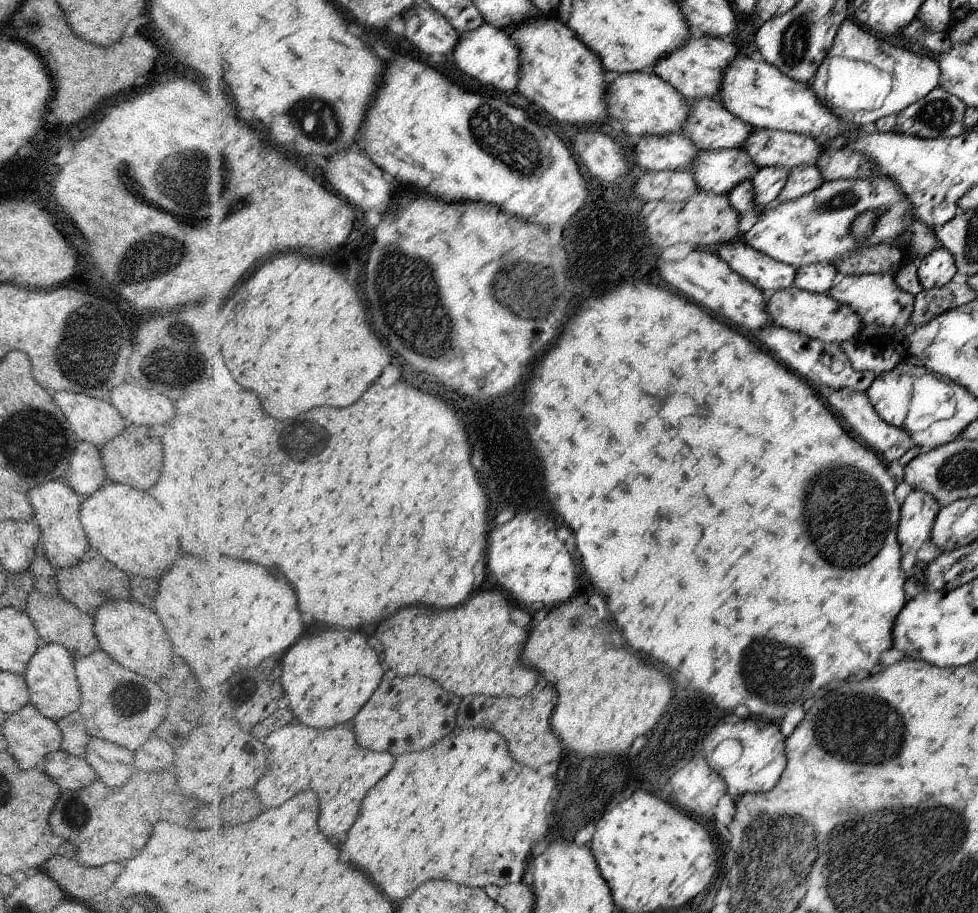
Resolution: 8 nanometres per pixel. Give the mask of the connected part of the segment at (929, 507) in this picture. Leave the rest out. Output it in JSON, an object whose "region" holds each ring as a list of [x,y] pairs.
{"region":[[[912,491],[902,504],[897,540],[910,562],[932,563],[943,552],[933,542],[933,529],[941,507],[937,499],[925,491]]]}

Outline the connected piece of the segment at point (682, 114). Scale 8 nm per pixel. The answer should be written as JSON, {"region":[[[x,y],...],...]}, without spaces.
{"region":[[[647,70],[612,75],[606,106],[608,106],[608,121],[617,120],[620,126],[624,127],[623,132],[632,137],[634,134],[642,137],[679,132],[682,124],[686,124],[690,116],[688,100],[681,91],[677,91],[665,79],[658,78],[657,74]]]}

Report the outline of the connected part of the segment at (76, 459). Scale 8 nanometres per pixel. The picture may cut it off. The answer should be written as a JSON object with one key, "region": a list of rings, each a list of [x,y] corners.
{"region":[[[80,441],[70,464],[68,478],[64,481],[83,498],[105,484],[106,473],[98,447],[88,441]]]}

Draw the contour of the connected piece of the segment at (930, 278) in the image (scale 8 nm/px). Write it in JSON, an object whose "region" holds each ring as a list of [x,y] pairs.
{"region":[[[941,246],[926,258],[917,260],[915,265],[923,289],[945,286],[957,273],[952,254]]]}

